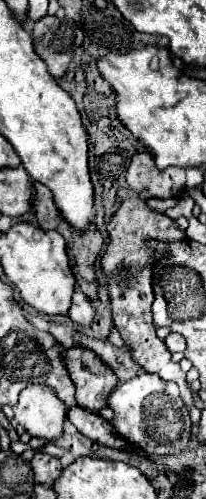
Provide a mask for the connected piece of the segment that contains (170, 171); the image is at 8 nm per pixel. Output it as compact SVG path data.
M135 153L131 165L127 169L127 185L135 193L147 191L149 197L169 199L179 197L185 189L185 169L181 167L167 167L159 171L151 153Z

